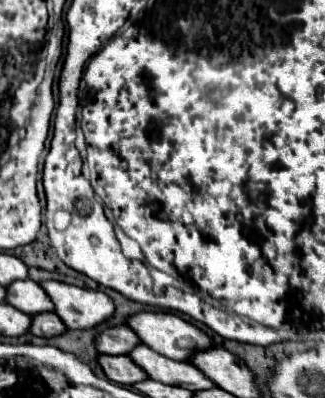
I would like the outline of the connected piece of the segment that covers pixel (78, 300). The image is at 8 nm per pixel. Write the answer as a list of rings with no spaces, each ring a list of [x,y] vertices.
[[[43,280],[39,286],[51,298],[55,306],[53,312],[61,318],[61,322],[65,322],[69,330],[93,328],[107,320],[115,310],[111,298],[103,292],[77,288],[57,280]]]

